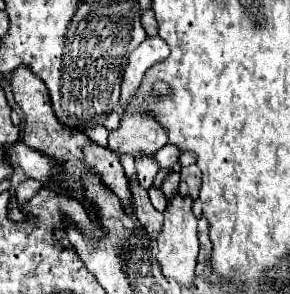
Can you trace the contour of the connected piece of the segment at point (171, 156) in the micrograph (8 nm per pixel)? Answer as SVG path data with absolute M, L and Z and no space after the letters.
M166 144L164 148L160 148L160 150L154 154L154 158L158 160L160 168L172 168L172 166L178 162L180 154L182 154L180 148L176 148L174 144Z

